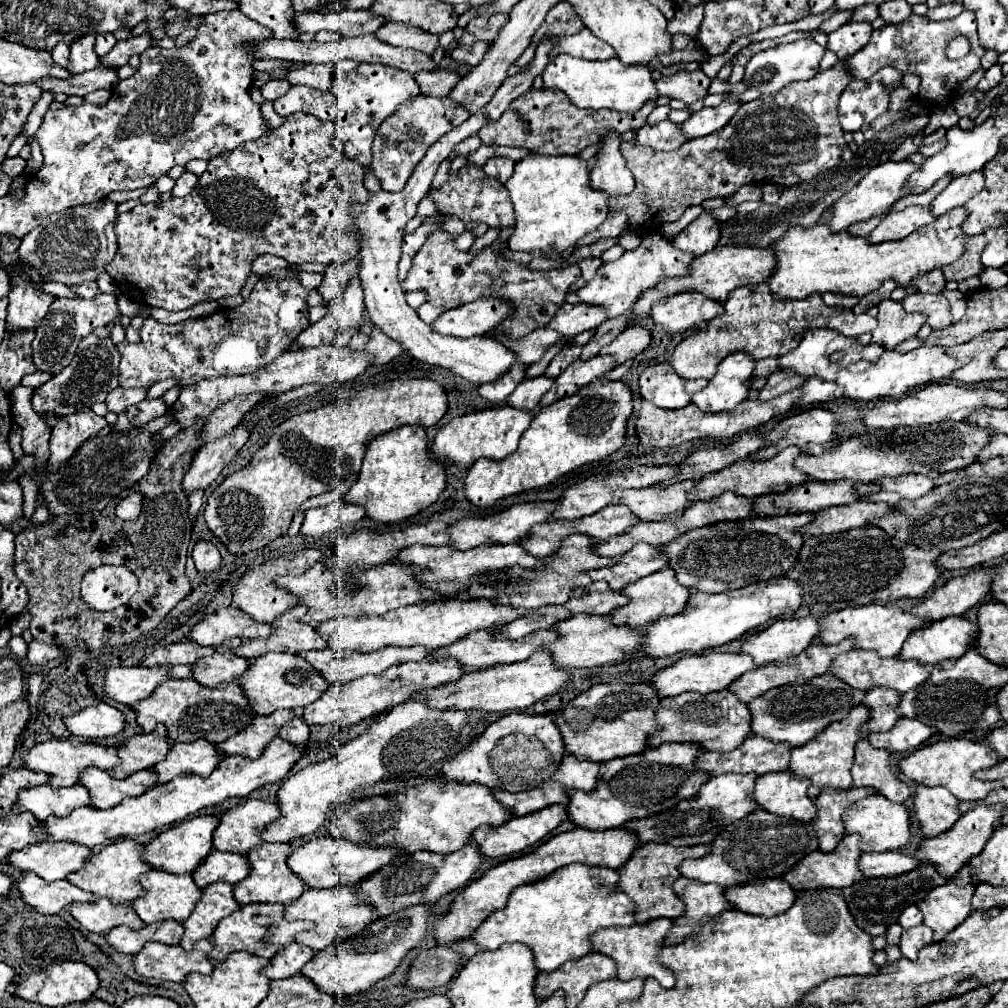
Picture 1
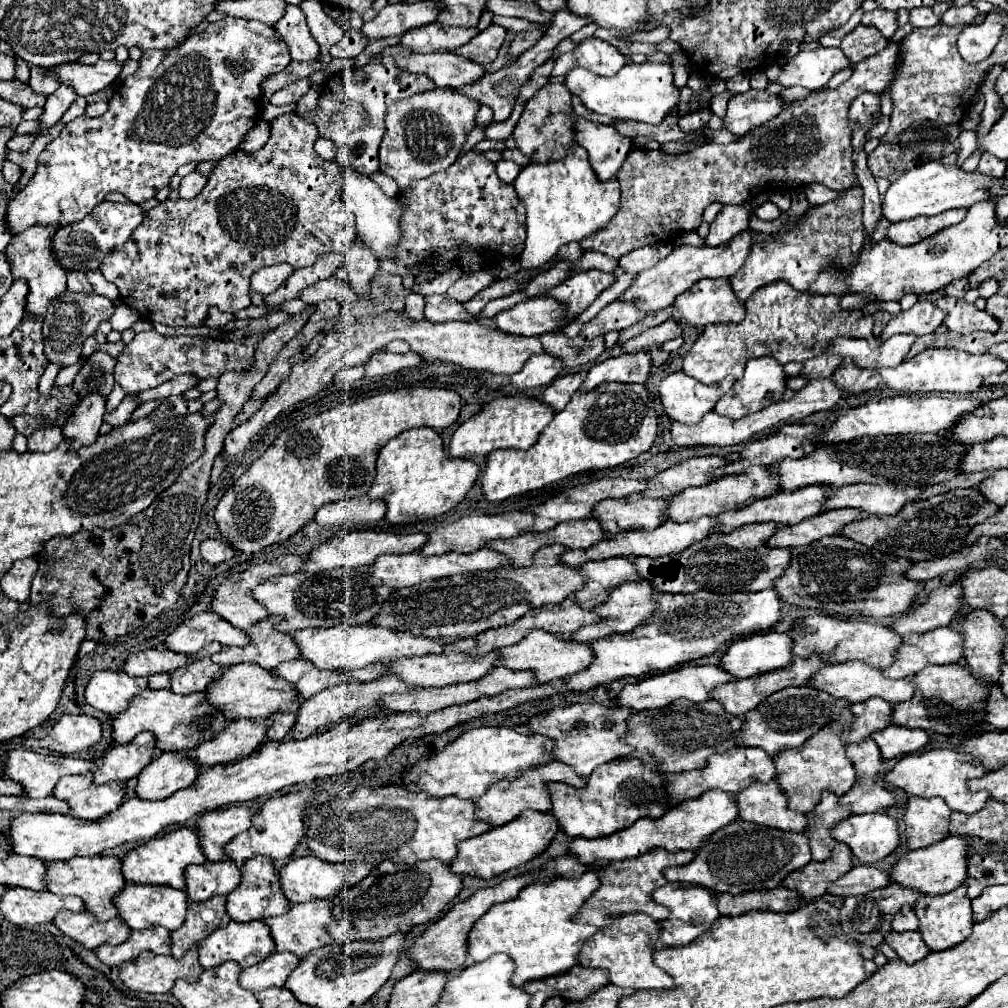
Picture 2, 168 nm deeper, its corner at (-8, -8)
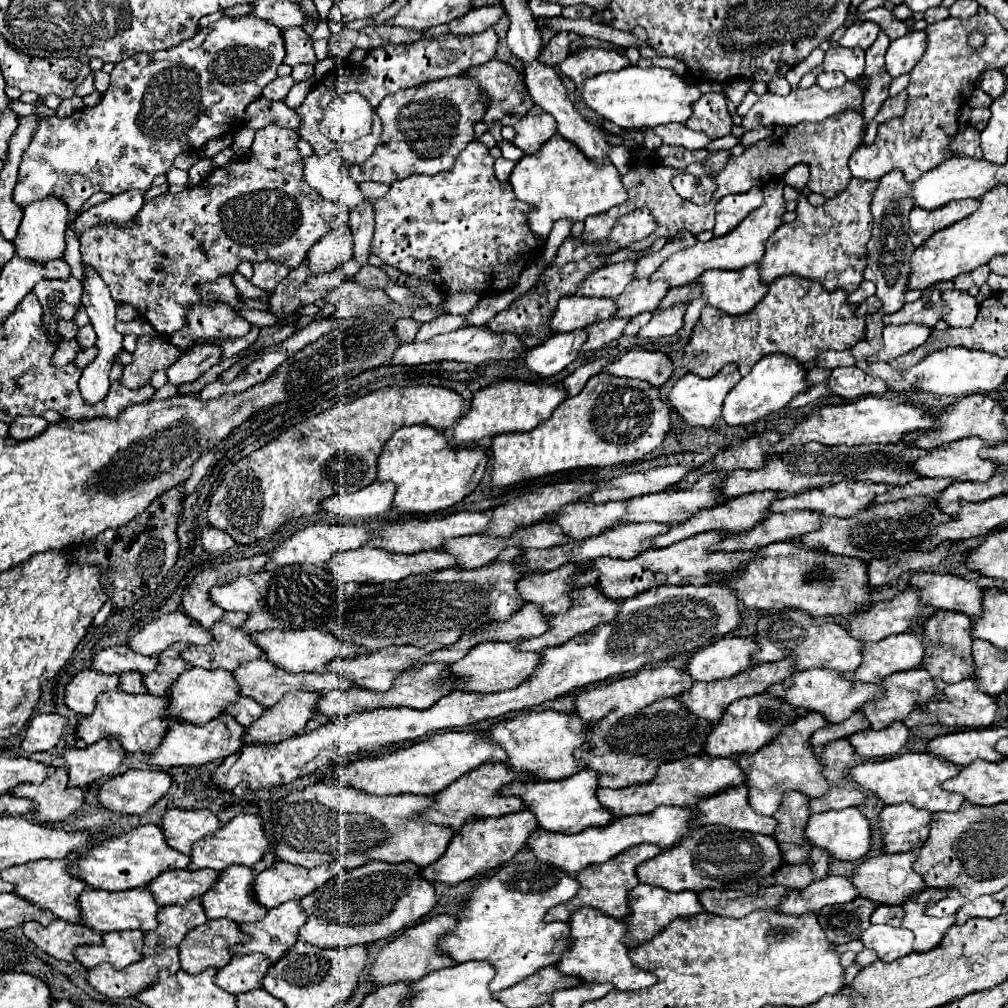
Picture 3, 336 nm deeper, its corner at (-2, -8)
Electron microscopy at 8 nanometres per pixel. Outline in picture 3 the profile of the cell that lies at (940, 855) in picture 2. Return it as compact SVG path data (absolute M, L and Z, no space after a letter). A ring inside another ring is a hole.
M906 852L906 854L882 854L870 860L864 860L856 870L852 870L850 874L850 882L854 884L854 888L858 888L858 896L874 900L876 904L902 904L908 898L912 898L914 892L924 890L924 880L920 874L916 874L912 870L914 864L914 854Z

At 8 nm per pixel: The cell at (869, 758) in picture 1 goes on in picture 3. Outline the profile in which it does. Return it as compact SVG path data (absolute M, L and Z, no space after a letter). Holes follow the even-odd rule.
M834 740L834 744L822 746L818 756L822 760L822 774L826 776L830 788L822 798L810 800L810 810L826 812L862 804L864 796L848 776L856 760L856 750L846 740Z

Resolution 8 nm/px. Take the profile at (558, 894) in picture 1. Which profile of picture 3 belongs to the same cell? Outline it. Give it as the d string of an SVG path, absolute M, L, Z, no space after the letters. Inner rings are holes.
M524 846L510 862L502 864L492 876L484 876L476 884L476 888L464 896L462 910L458 914L458 924L450 934L446 934L438 940L438 950L448 954L454 962L468 962L468 960L490 962L496 970L494 980L490 982L490 992L500 992L504 988L510 988L510 986L518 984L520 980L528 978L530 974L538 972L540 968L554 966L558 962L558 958L562 956L562 952L568 948L568 944L570 944L568 942L568 924L564 924L564 922L546 924L544 914L548 912L548 908L570 900L576 892L578 892L578 882L572 876L564 874L558 868L542 864L540 860L534 858L530 848Z

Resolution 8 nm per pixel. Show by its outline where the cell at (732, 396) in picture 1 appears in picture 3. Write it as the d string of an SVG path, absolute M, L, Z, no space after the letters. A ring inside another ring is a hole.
M768 354L764 356L748 376L744 376L738 386L726 396L724 402L724 422L730 426L738 424L752 424L762 420L764 416L782 410L794 396L804 394L810 390L806 382L808 370L794 358L784 354Z

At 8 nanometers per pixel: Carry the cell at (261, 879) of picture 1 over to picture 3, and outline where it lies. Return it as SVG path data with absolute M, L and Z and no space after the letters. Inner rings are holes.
M230 866L222 870L214 888L200 898L208 920L228 918L236 924L262 920L266 908L254 900L252 882L254 874L248 866Z

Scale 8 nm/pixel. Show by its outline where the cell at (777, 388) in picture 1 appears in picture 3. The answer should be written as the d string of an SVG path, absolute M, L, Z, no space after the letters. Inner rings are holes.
M828 350L828 352L822 352L818 358L816 358L818 366L822 368L838 368L838 366L854 366L856 360L852 356L850 350L844 350L844 352L834 352L834 350Z

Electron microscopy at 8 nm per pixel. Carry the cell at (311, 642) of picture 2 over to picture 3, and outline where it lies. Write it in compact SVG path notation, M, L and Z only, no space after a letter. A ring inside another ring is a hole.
M266 630L258 634L250 634L250 640L262 648L266 660L270 660L276 668L282 668L284 672L290 674L300 674L300 672L324 672L324 664L336 656L356 656L362 652L354 644L342 644L334 634L322 632L322 630Z

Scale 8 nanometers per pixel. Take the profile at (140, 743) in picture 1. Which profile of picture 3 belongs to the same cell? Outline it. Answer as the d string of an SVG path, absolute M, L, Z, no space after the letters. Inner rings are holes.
M100 740L88 748L68 748L62 754L68 770L68 784L86 788L88 784L112 776L124 760L118 740Z

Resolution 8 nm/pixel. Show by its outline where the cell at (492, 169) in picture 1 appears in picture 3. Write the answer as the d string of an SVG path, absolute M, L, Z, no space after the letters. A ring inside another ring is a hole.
M498 158L496 164L494 164L496 178L502 180L502 182L506 182L508 176L510 176L510 172L512 172L512 168L514 168L514 162L510 162L510 160L506 160L506 158Z

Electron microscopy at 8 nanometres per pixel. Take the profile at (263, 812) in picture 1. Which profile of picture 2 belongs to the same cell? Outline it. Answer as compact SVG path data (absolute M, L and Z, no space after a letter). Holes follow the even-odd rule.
M230 806L224 810L214 810L204 814L198 820L196 830L202 834L202 848L210 862L228 860L228 852L224 848L232 842L234 836L252 828L252 812L248 808Z

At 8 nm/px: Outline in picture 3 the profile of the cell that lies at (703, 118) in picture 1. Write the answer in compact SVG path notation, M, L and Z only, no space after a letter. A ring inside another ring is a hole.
M846 82L842 88L838 90L822 90L816 84L808 90L792 90L788 96L778 96L778 94L764 94L762 100L758 104L754 104L748 112L748 116L744 118L742 126L746 130L754 130L758 126L770 126L770 124L782 124L782 126L794 126L800 122L822 122L830 116L836 116L844 110L854 110L862 114L862 96L864 96L864 88L858 82Z

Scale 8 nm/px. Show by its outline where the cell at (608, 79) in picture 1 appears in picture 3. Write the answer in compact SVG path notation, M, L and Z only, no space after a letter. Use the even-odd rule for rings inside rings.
M628 66L620 72L598 74L582 84L586 104L620 128L654 128L670 122L684 124L692 116L692 106L700 96L702 92L696 84L688 84L686 78L664 68Z

